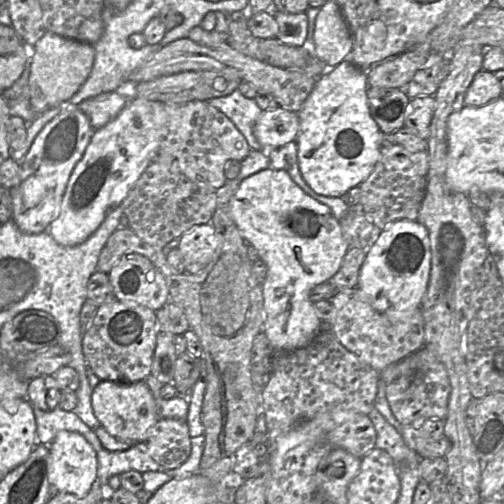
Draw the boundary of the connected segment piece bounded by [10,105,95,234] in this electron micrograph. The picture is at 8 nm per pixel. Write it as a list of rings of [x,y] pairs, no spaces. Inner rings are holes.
[[[73,105],[61,110],[36,136],[21,161],[19,180],[10,188],[12,220],[22,232],[42,233],[57,218],[69,177],[82,158],[94,131],[88,117],[77,105]]]

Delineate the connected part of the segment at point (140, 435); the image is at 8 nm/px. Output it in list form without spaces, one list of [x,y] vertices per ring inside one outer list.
[[[145,380],[137,382],[100,381],[92,391],[92,408],[100,425],[113,437],[127,443],[145,442],[149,430],[160,419],[155,399]]]

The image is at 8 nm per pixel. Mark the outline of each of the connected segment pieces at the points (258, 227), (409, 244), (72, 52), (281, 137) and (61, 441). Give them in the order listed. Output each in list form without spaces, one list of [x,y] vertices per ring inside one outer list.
[[[272,168],[261,170],[245,178],[239,184],[237,190],[230,200],[230,212],[231,218],[235,222],[242,238],[248,240],[257,249],[261,260],[264,261],[267,266],[267,276],[262,284],[264,309],[264,322],[262,331],[265,333],[273,353],[291,352],[309,346],[322,331],[323,324],[321,319],[316,314],[314,303],[310,300],[310,291],[316,285],[329,281],[330,278],[336,274],[340,268],[344,255],[349,249],[349,244],[342,234],[339,221],[333,216],[329,207],[306,194],[296,183],[293,182],[286,171],[274,170]]]
[[[401,219],[382,229],[379,237],[368,249],[359,272],[359,288],[372,307],[385,315],[391,322],[406,320],[410,309],[421,309],[421,303],[428,287],[431,270],[431,249],[428,230],[416,220]]]
[[[46,31],[34,45],[28,81],[30,104],[37,115],[69,100],[88,78],[94,59],[95,51],[91,44]]]
[[[278,106],[277,108],[269,111],[262,111],[261,115],[257,119],[253,133],[259,144],[262,146],[262,152],[267,155],[267,151],[279,148],[296,139],[299,129],[298,114],[283,107]]]
[[[60,431],[48,447],[48,480],[54,492],[70,493],[79,498],[85,497],[97,479],[98,461],[92,445],[77,432]]]

